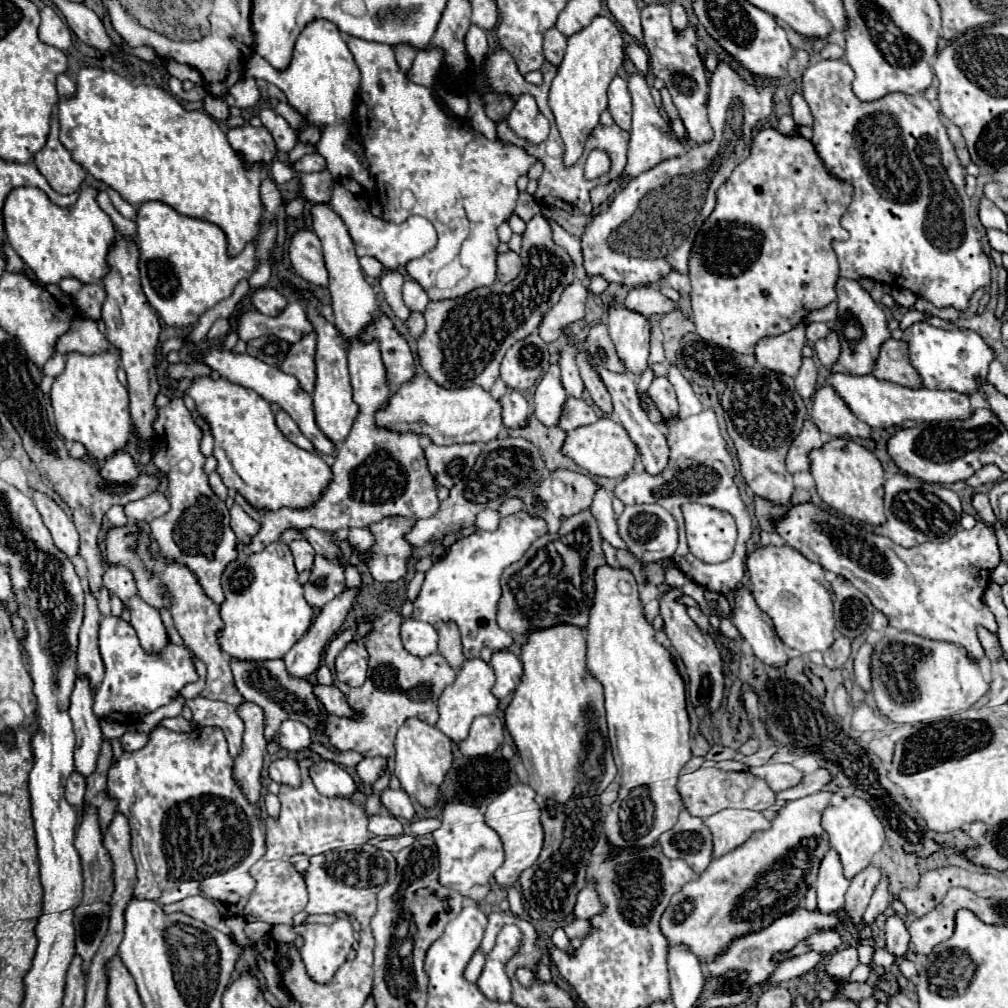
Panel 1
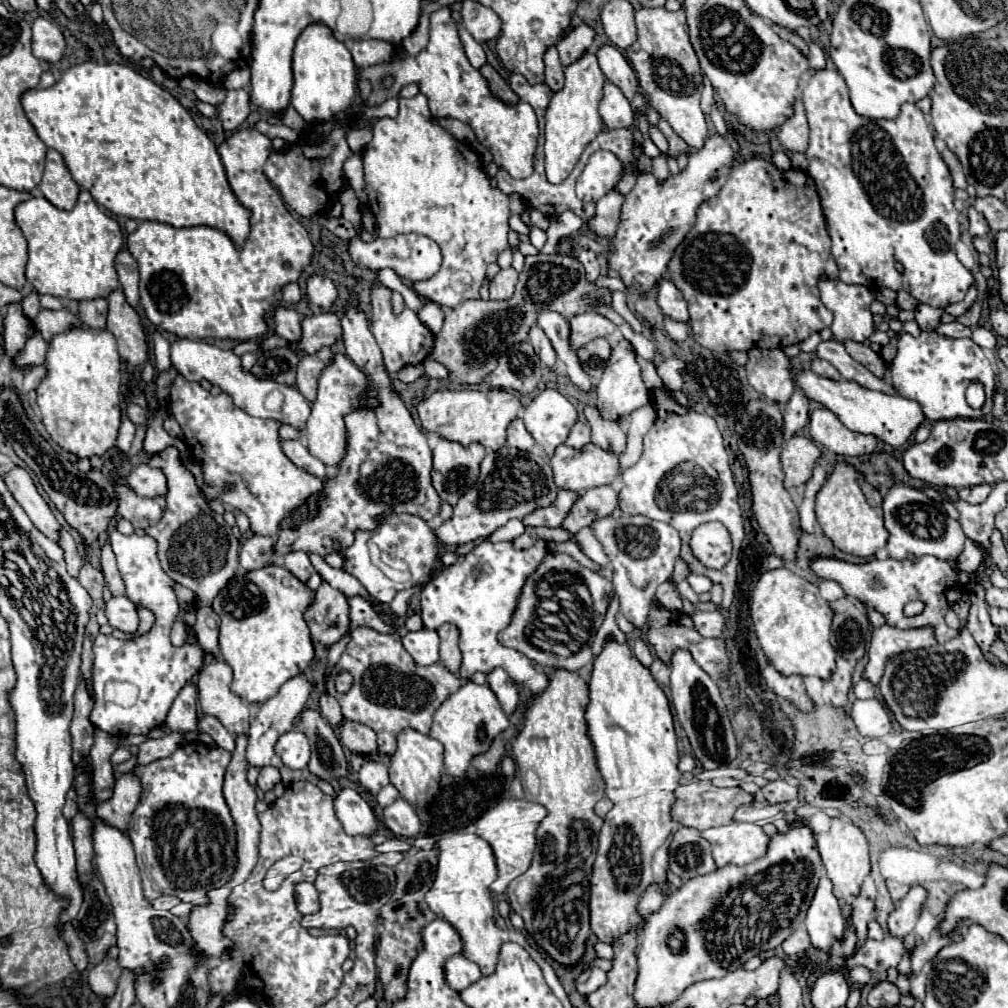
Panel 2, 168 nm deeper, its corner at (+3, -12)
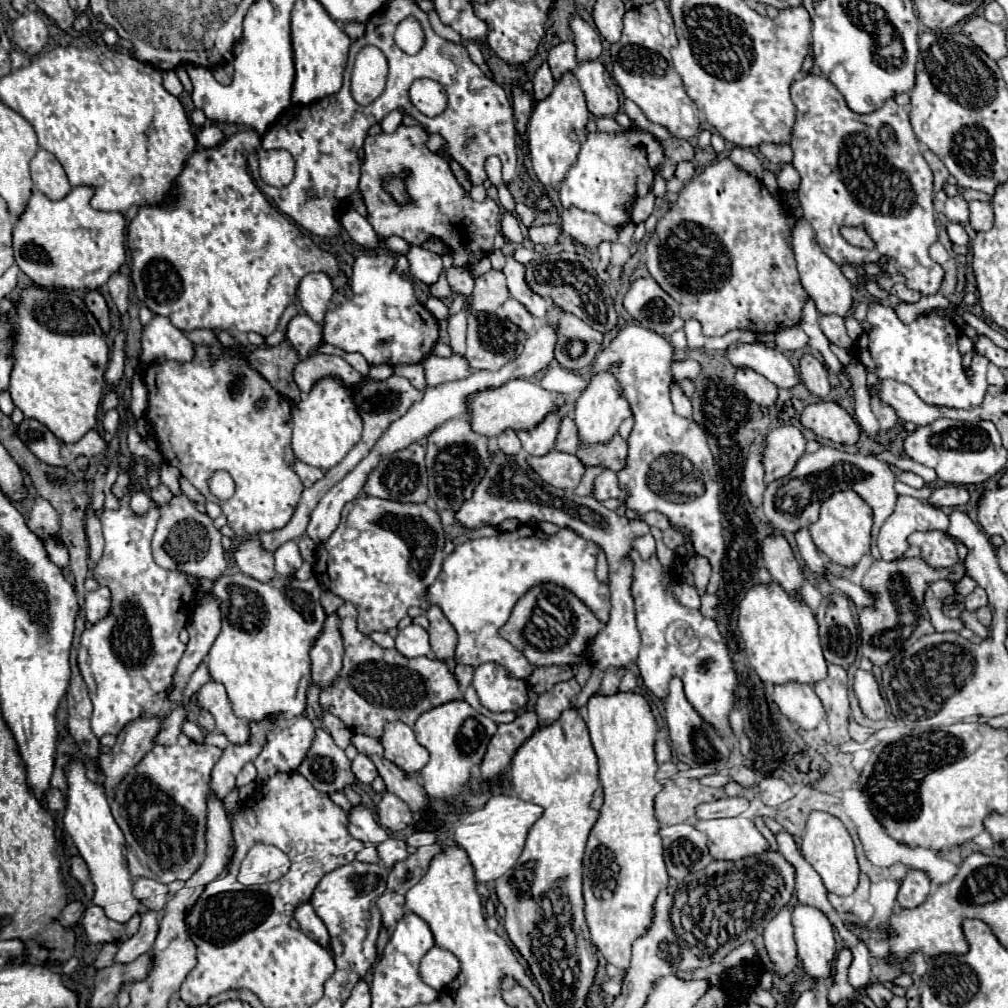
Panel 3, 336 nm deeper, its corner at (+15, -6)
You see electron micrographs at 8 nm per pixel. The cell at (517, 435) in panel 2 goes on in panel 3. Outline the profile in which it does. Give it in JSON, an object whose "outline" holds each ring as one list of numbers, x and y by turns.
{"outline":[[513,429,503,431,503,433,497,437,497,441,499,441,499,449,505,451,507,455,515,455,515,453,521,451,521,441,519,441,519,437,517,437,517,433,515,433]]}

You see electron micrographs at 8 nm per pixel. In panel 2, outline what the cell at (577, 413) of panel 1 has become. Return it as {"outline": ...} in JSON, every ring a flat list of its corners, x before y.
{"outline":[[577,421,569,433,569,439,567,439,567,445,573,447,573,449,581,449,585,447,587,443,591,441,591,429,587,423,583,421]]}

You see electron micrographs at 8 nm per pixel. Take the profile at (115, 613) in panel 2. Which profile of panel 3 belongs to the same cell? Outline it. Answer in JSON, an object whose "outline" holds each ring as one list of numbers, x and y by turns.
{"outline":[[99,587,97,591,85,597,85,613,89,623,97,623,99,619,111,613,111,591,107,587]]}

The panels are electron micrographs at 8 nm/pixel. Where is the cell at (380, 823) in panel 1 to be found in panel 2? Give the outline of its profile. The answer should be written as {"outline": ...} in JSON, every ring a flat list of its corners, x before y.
{"outline":[[397,837,387,839,385,843,381,843,381,845,377,847,377,851,379,851,379,853,385,853,385,851,399,851,399,853,407,853,409,849,411,849,411,845,409,845,405,839,397,839]]}

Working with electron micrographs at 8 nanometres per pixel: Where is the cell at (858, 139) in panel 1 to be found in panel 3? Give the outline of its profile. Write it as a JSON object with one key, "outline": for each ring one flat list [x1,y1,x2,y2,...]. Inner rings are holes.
{"outline":[[805,73,801,79,797,79,793,85,791,85,791,99,795,103,795,127,793,127,793,137,791,137,791,149,793,149,793,165,795,169,799,171,801,175,801,183,799,183,799,189,797,189,797,195,799,195,799,201,801,201,801,207,803,207,803,213,805,213,805,219,809,221,809,225,813,227,815,231,815,239,819,243,819,247,823,249,823,253,837,265,837,267,843,267,843,265,853,265,853,267,859,267,859,265,867,265,867,263,877,263,879,257,887,255,889,261,885,263,885,273,887,275,893,275,893,273,901,273,905,277,905,285,913,291,919,291,921,295,935,295,939,293,941,289,941,283,943,283,943,277,945,277,945,271,943,267,931,259,929,255,929,247,939,239,937,235,937,219,935,219,935,209,933,209,933,197,935,197,935,191,933,191,933,173,927,165,927,161,923,159,923,153,919,149,919,141,911,129,911,123,909,123,909,113,905,111,905,107,897,105,895,99,887,99,883,103,883,107,879,111,873,111,869,115,859,115,859,113,853,113,843,95,837,91,837,87,823,75,815,75,815,73],[847,225,847,227,863,227,867,231,867,235,875,241,875,249,873,251,867,251,867,249,861,249,861,247,853,247,849,245,839,229]]}

